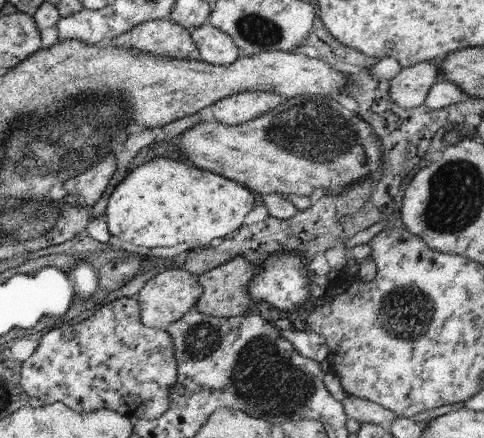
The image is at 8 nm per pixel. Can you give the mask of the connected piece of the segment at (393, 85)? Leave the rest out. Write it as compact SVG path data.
M423 62L411 68L401 68L395 74L395 78L389 80L387 96L401 110L419 108L425 102L425 96L433 86L433 80L437 74L439 70L435 62Z

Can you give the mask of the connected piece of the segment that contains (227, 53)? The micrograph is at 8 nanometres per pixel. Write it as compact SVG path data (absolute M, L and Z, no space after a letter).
M209 22L191 30L191 40L197 46L201 62L211 66L229 66L237 60L237 46L233 44L231 36Z

